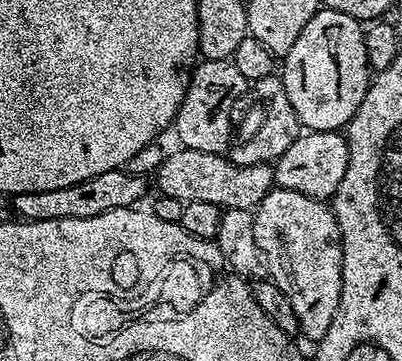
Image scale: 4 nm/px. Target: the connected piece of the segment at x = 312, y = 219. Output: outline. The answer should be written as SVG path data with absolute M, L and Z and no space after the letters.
M272 188L268 195L252 210L253 226L255 227L255 243L259 243L259 251L265 258L265 271L268 280L279 287L283 295L291 301L291 308L295 311L295 319L299 319L300 336L310 337L313 343L323 340L327 335L327 327L337 314L339 299L341 298L341 264L343 251L341 250L341 232L332 208L324 201L316 201L297 191Z

